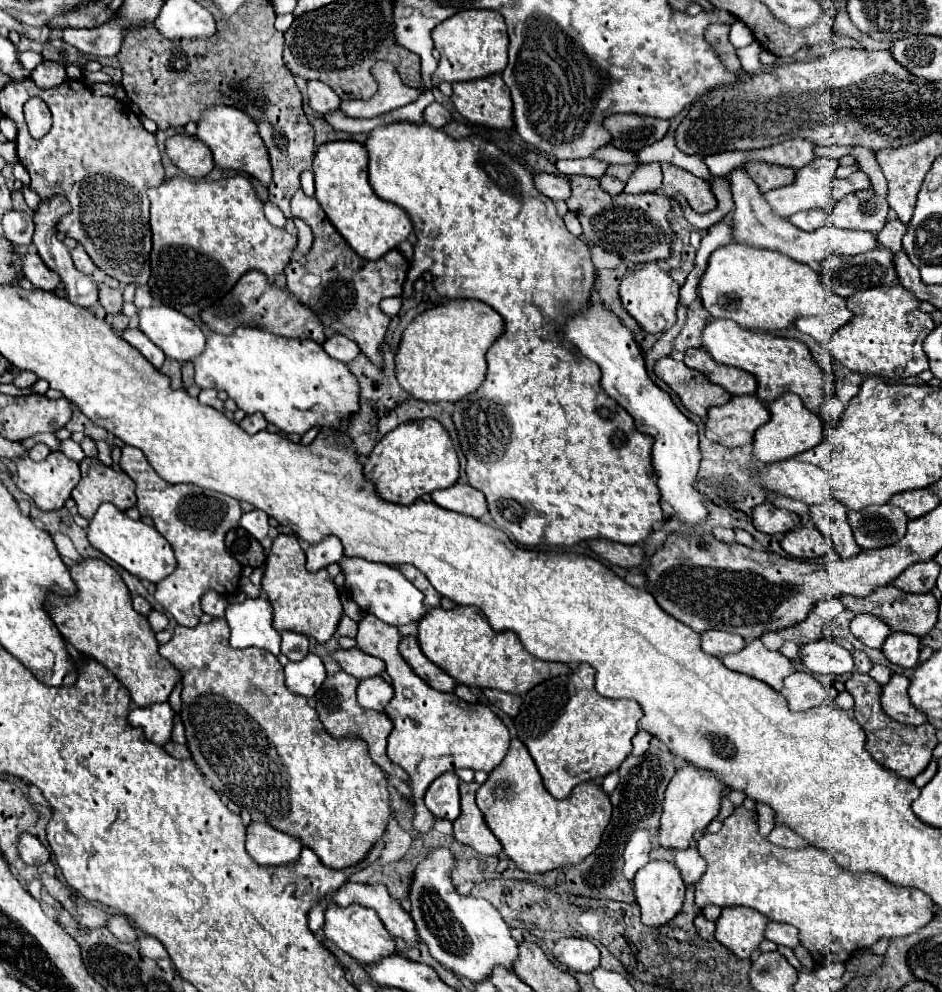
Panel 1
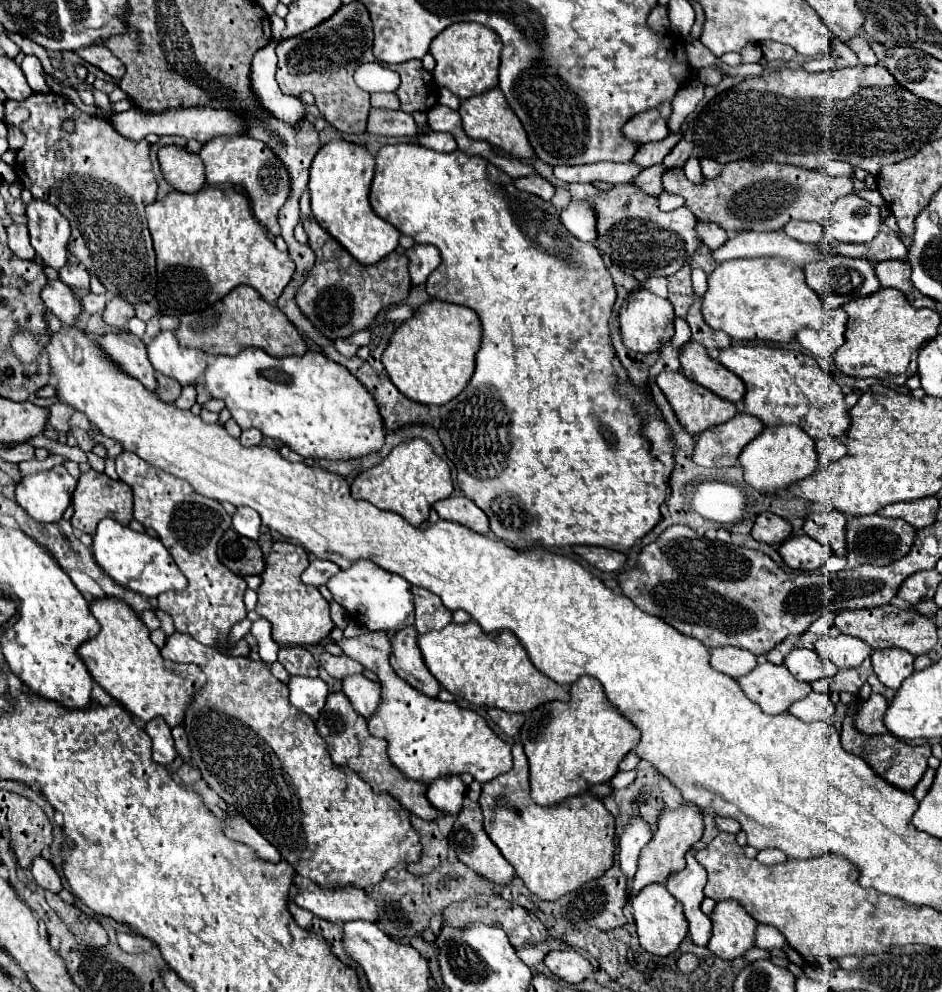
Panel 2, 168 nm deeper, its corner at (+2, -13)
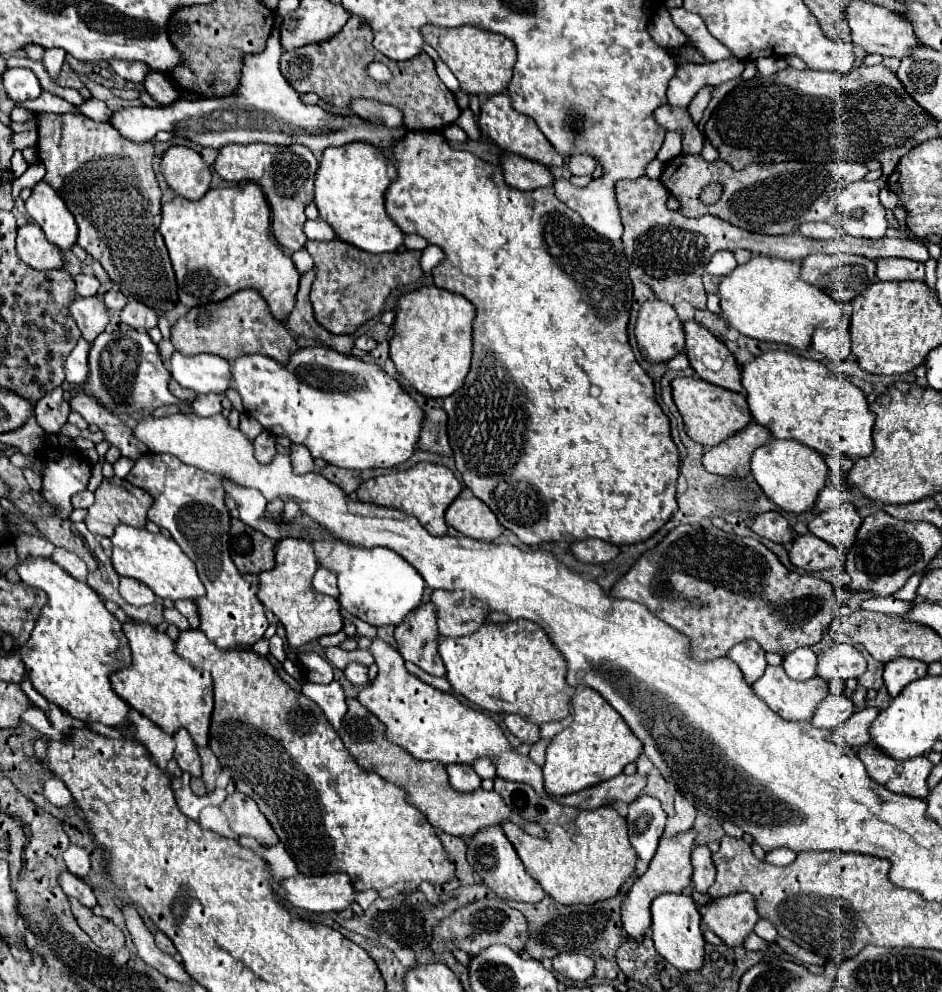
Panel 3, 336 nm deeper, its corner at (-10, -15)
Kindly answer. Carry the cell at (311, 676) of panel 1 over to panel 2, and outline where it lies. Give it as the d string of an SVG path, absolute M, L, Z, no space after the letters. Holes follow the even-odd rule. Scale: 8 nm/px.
M290 677L288 689L290 689L290 705L304 711L316 721L328 697L326 683L320 677Z

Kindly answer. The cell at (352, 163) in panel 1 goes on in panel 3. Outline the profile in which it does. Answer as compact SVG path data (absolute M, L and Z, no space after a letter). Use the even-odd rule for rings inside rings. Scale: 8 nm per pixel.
M354 141L342 147L328 147L316 173L314 205L342 241L368 253L396 251L404 241L404 233L390 221L384 205L384 193L396 175L394 161L370 143Z

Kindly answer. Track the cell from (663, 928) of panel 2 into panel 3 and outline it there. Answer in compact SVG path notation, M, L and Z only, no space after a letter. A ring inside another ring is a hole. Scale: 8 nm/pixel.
M664 893L652 903L652 941L656 951L678 971L700 971L704 965L704 937L700 931L700 913L690 895Z

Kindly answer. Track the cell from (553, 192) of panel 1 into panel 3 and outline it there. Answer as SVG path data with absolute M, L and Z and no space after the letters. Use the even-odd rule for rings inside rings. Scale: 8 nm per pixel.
M502 153L500 165L504 171L504 181L520 191L532 191L540 187L548 187L554 183L554 177L548 167L542 163L534 163L514 153Z

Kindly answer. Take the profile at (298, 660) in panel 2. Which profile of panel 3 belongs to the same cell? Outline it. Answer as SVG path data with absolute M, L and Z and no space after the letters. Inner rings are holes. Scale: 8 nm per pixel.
M300 653L300 663L306 669L306 677L312 683L332 683L332 665L318 653Z

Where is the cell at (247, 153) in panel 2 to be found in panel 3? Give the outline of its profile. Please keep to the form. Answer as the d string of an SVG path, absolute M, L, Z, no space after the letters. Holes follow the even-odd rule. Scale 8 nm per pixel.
M268 143L226 145L218 151L214 169L224 181L258 183L272 209L272 235L278 241L278 245L282 245L290 251L298 251L304 247L304 243L306 243L306 235L302 231L302 227L306 223L304 209L308 203L312 203L314 175L318 169L318 161L308 147L304 147L304 145L268 145Z

